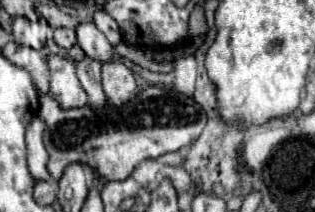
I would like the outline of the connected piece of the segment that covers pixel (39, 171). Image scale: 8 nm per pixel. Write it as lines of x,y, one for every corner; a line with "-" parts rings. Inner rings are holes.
39,116
33,118
31,124
27,126
27,164
35,180
51,180
51,176
47,174
49,154
43,146
43,130
45,122

